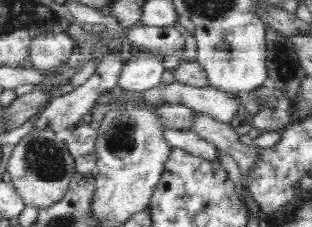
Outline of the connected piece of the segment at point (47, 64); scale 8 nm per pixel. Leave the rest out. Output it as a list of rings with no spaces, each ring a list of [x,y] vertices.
[[[56,34],[37,35],[32,40],[32,51],[29,52],[29,61],[38,70],[54,70],[60,68],[78,50],[77,42],[70,36]]]

